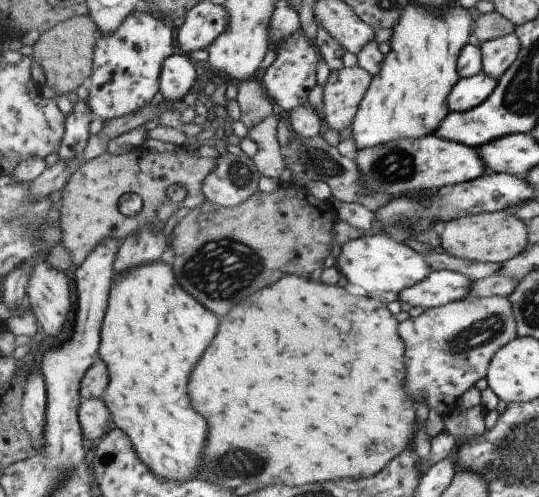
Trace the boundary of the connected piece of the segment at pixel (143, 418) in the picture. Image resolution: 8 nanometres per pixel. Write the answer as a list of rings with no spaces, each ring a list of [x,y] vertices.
[[[163,260],[152,262],[152,264],[144,264],[144,266],[140,264],[138,268],[134,266],[132,272],[122,274],[122,276],[116,280],[114,290],[112,290],[112,296],[110,296],[110,306],[108,306],[106,322],[104,322],[104,328],[102,328],[102,350],[100,350],[100,354],[102,354],[102,358],[104,358],[104,362],[108,364],[110,374],[112,374],[104,400],[111,411],[113,426],[125,432],[131,439],[138,457],[143,460],[154,476],[164,481],[192,481],[200,475],[200,470],[204,470],[204,458],[202,458],[202,456],[206,456],[206,444],[208,444],[210,426],[208,426],[206,418],[204,418],[200,412],[194,410],[192,400],[190,400],[190,394],[188,394],[188,382],[190,382],[190,376],[192,376],[196,364],[200,362],[200,358],[204,356],[204,352],[210,348],[212,340],[216,338],[218,326],[220,326],[220,318],[218,318],[214,312],[210,312],[208,308],[204,308],[204,306],[202,306],[194,296],[190,296],[180,284],[173,264],[166,263]]]

